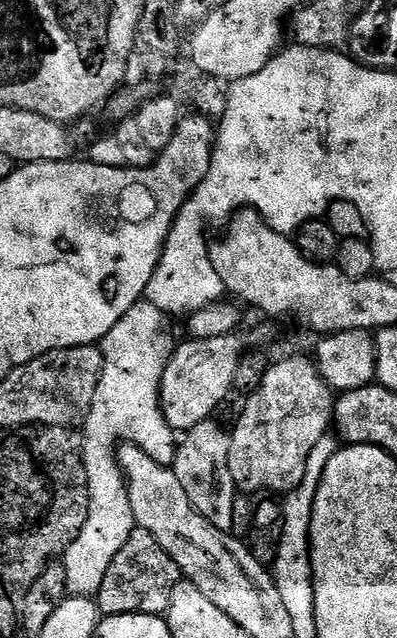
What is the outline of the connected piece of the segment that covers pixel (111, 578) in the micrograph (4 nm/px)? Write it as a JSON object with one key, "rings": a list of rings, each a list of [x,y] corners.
{"rings":[[[135,528],[104,576],[103,586],[96,595],[98,609],[108,618],[125,614],[165,615],[174,599],[174,589],[183,578],[176,560],[160,545],[156,536]]]}

